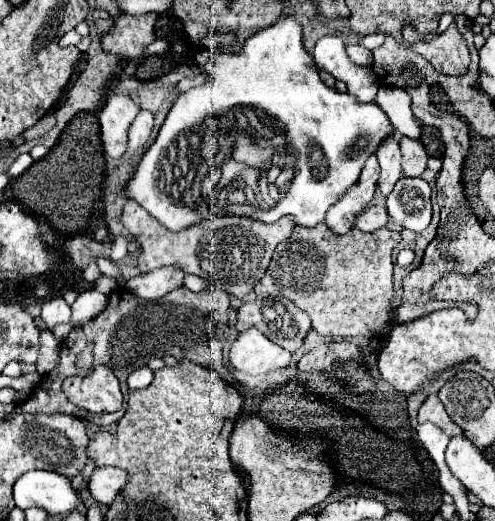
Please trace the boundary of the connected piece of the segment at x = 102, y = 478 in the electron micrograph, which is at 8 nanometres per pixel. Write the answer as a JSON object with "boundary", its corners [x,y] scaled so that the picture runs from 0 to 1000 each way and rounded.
{"boundary":[[[194,896],[182,912],[178,923],[178,942],[182,950],[206,965],[206,969],[222,969],[234,954],[234,946],[255,931],[259,912],[251,908],[251,900],[238,896]]]}

